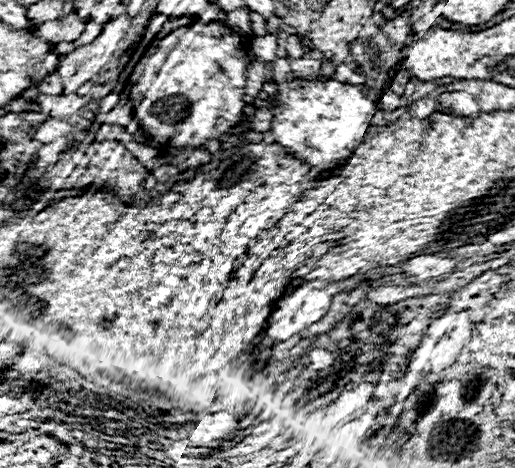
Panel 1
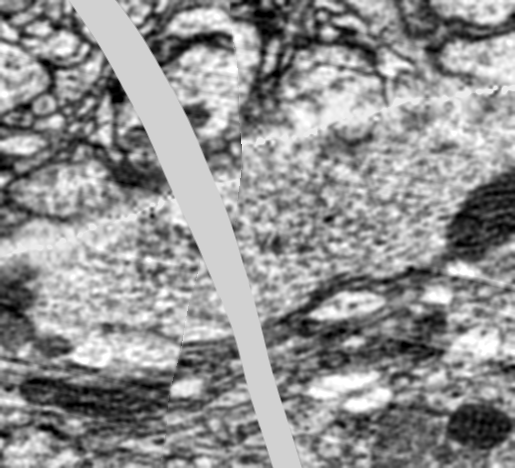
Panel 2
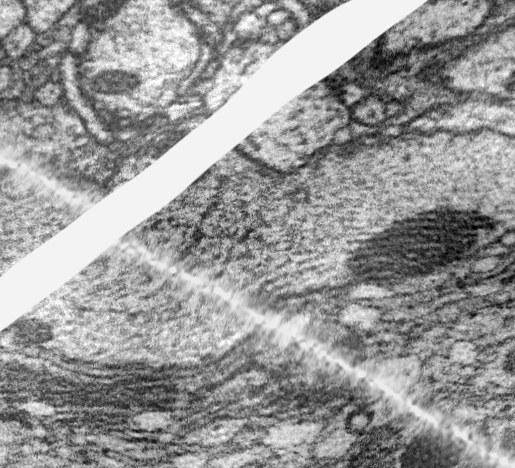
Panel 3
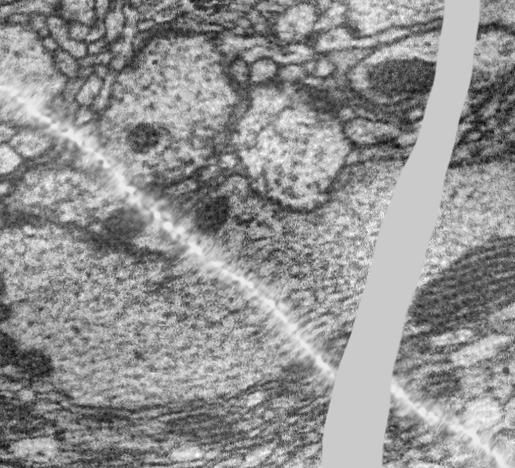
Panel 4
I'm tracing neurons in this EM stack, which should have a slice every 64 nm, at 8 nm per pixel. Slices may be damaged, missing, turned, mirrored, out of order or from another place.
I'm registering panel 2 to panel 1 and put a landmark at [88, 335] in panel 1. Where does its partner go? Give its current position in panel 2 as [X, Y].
[92, 344]

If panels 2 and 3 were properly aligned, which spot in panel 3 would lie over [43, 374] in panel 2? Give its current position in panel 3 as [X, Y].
[25, 361]

